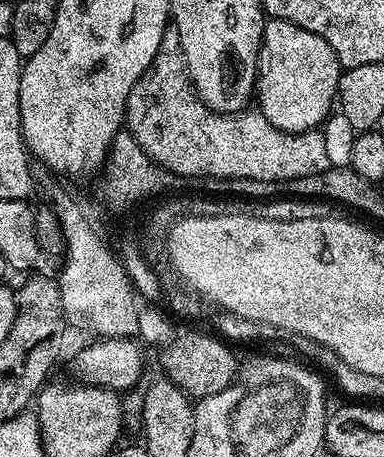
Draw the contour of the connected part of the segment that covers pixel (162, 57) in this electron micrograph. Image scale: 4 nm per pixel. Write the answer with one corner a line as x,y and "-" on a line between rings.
170,24
164,29
162,44
154,56
152,66
137,80
130,92
126,107
126,130
134,135
136,142
156,164
164,167
172,176
181,174
184,178
201,180
249,178
291,184
298,178
321,174
329,167
323,129
308,130
305,134
287,134
274,128
274,124
270,124
270,120
266,120
266,116
262,116
256,108
237,110
234,114
220,114
217,110
210,109
196,94
192,81
188,79
188,65
175,24

